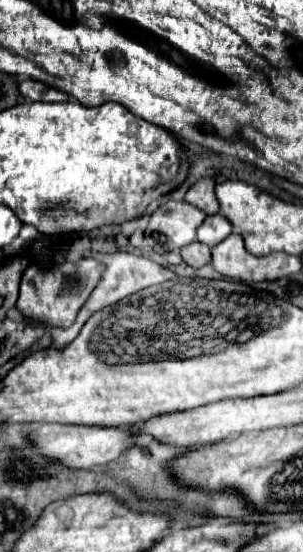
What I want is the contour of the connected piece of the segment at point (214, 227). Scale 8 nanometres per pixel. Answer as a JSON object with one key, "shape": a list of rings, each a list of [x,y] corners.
{"shape":[[[216,213],[216,215],[208,215],[204,223],[198,227],[198,241],[208,247],[214,247],[230,233],[232,233],[232,223],[222,213]]]}

